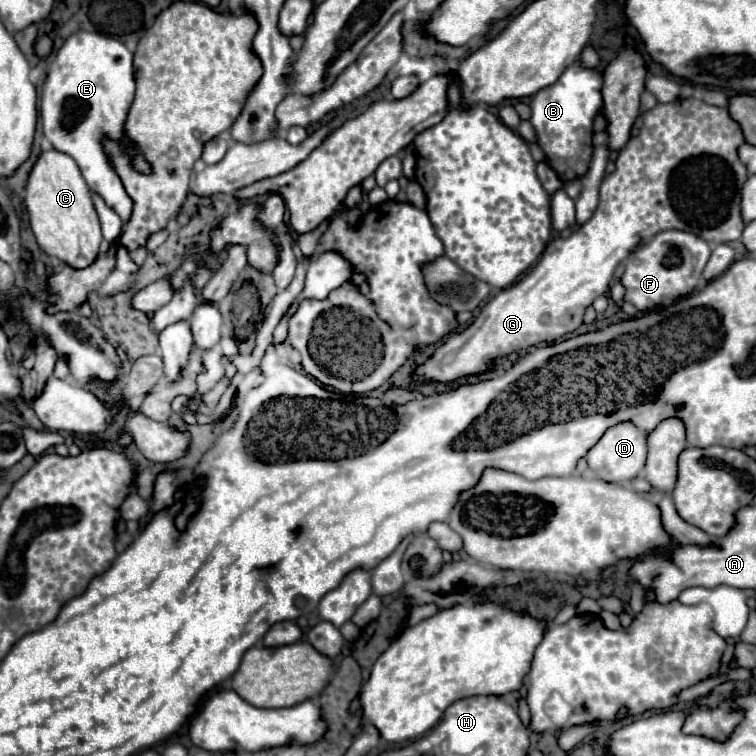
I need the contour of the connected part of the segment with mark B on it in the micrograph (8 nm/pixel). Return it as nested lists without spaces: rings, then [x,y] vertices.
[[[577,59],[565,75],[561,75],[553,85],[541,89],[531,99],[531,123],[537,131],[537,141],[547,153],[547,163],[555,169],[561,181],[579,179],[587,173],[593,153],[593,119],[603,109],[601,97],[603,75],[597,69],[587,69]]]

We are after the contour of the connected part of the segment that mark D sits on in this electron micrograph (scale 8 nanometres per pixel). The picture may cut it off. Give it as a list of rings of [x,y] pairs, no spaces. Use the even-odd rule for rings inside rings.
[[[619,423],[611,427],[601,441],[587,453],[587,463],[589,469],[601,479],[601,481],[633,481],[639,471],[645,467],[647,459],[647,443],[645,443],[645,433],[639,431],[633,423]]]

